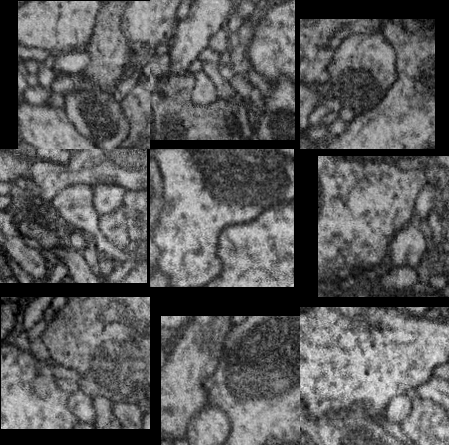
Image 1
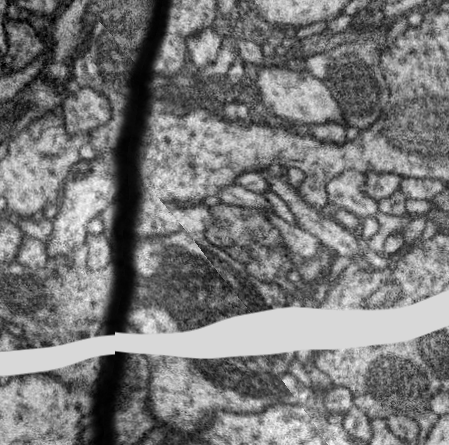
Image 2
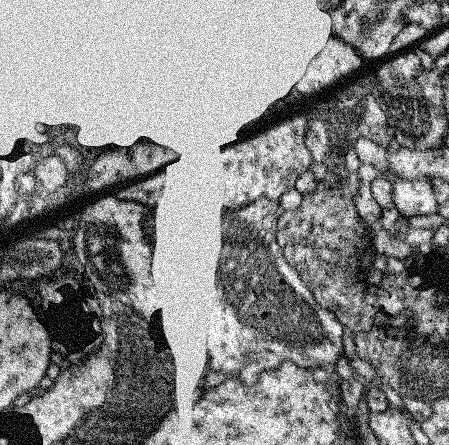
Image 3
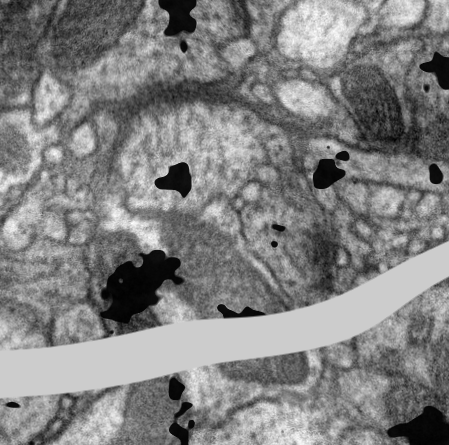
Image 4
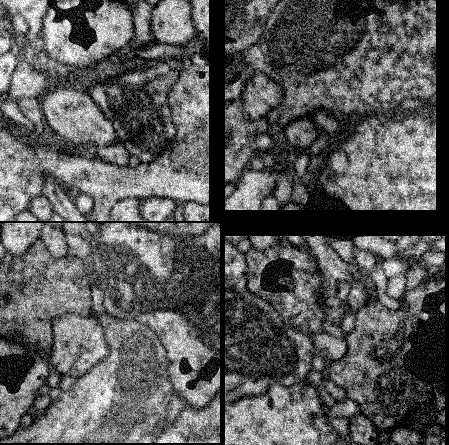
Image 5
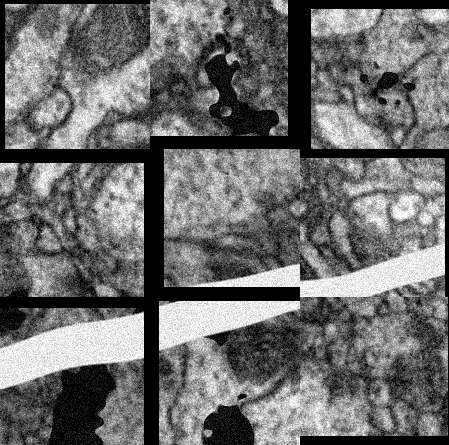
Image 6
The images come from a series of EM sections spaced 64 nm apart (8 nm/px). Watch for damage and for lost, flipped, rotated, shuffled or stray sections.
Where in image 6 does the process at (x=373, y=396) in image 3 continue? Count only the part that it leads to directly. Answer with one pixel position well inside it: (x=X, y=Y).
(x=384, y=419)

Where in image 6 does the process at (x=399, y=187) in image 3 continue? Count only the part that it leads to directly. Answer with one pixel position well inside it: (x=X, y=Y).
(x=408, y=203)

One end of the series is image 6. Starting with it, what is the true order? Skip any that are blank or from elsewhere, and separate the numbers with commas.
6, 1, 2, 5, 4, 3

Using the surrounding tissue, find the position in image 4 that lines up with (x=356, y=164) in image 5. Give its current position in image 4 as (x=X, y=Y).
(x=141, y=165)

